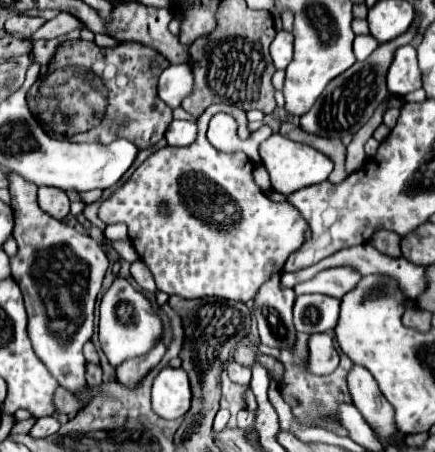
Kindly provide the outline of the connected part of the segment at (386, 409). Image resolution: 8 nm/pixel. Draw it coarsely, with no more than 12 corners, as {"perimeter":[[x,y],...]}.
{"perimeter":[[354,364],[348,388],[366,422],[390,436],[394,410],[374,376]]}

